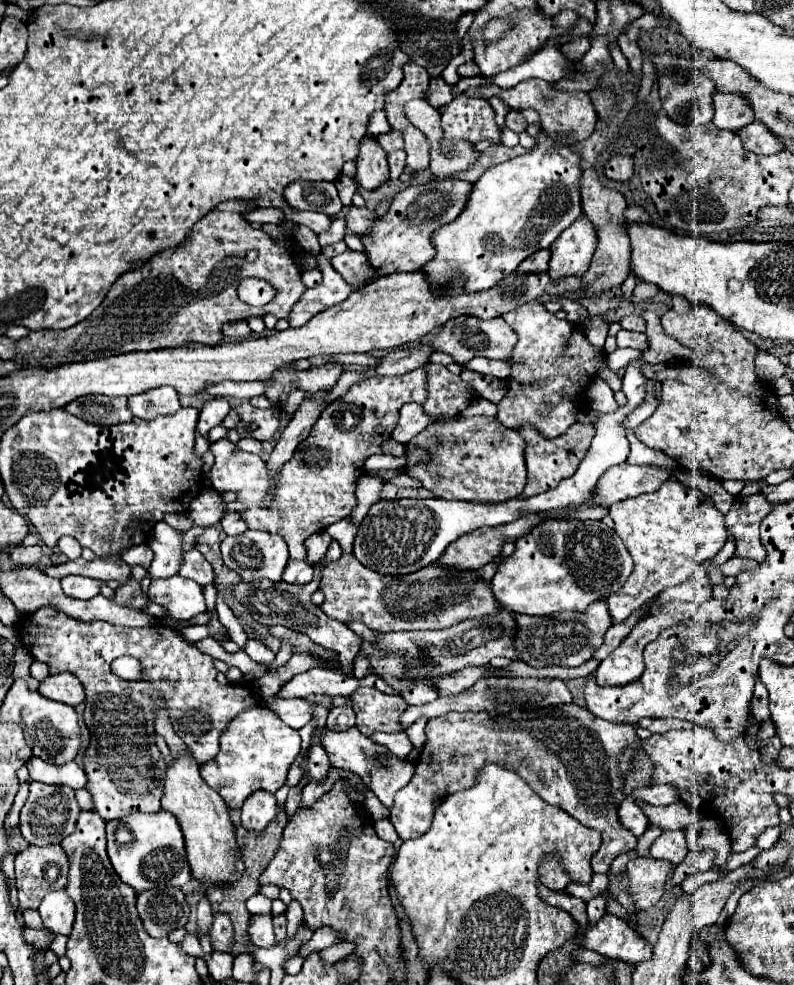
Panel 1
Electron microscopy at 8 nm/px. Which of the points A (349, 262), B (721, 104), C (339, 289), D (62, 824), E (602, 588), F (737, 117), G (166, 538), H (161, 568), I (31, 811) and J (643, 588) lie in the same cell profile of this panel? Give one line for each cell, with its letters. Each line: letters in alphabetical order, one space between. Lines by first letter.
A
B F
C
D I
E
G H
J

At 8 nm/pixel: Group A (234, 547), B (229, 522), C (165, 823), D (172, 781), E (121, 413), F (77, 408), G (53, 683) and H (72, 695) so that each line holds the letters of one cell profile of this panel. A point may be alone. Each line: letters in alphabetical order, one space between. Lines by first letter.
A
B
C
D
E F
G H

